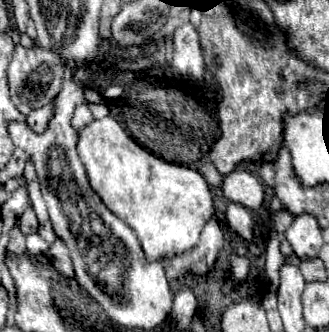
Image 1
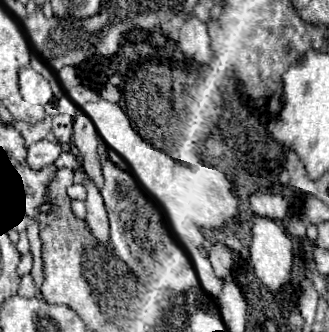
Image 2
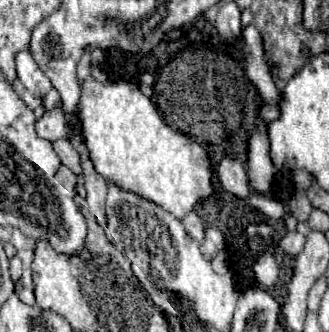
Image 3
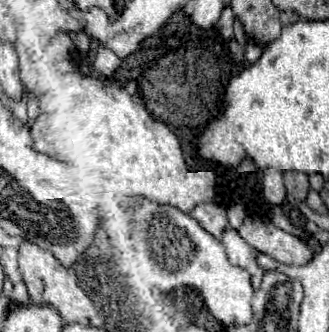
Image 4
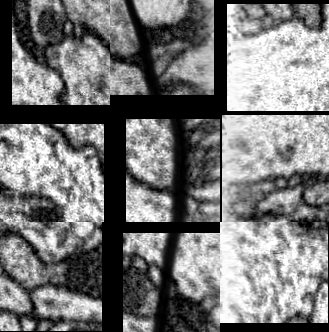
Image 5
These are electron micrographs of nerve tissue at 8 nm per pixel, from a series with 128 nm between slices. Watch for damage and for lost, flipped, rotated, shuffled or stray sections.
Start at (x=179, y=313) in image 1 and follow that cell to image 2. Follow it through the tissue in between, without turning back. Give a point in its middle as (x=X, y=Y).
(x=222, y=259)

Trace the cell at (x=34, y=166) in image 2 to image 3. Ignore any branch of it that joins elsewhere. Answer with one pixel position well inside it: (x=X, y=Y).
(x=53, y=126)

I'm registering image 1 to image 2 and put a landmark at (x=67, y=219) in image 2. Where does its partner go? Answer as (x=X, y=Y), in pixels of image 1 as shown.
(x=27, y=251)

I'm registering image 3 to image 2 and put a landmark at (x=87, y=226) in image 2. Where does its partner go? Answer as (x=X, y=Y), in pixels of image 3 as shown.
(x=93, y=236)

